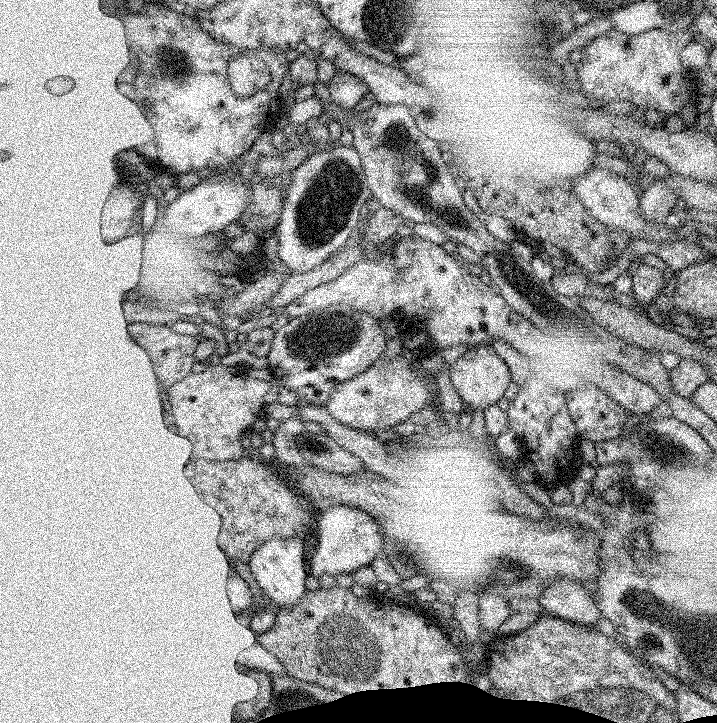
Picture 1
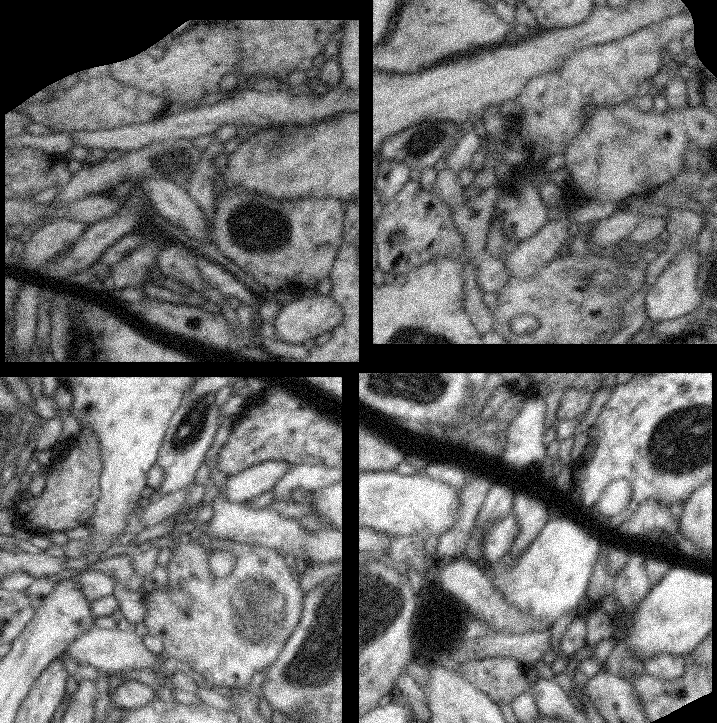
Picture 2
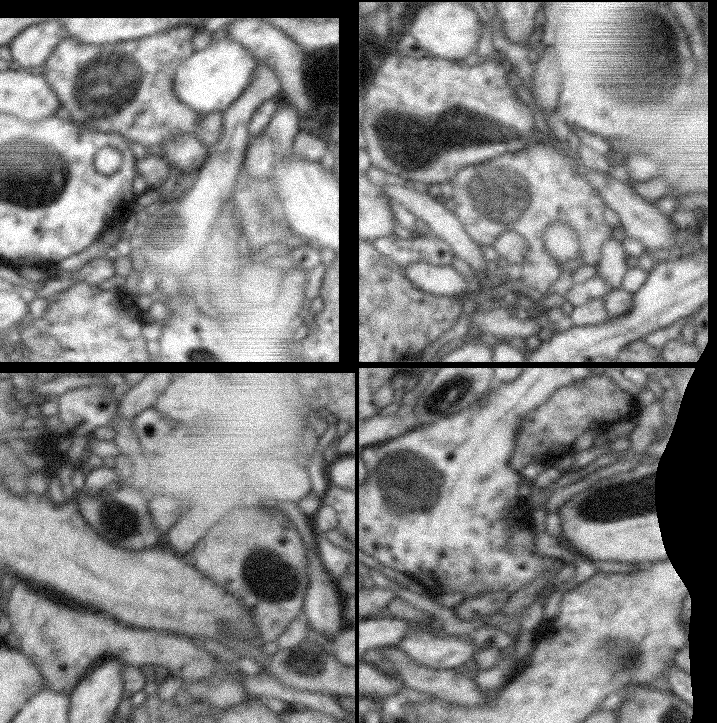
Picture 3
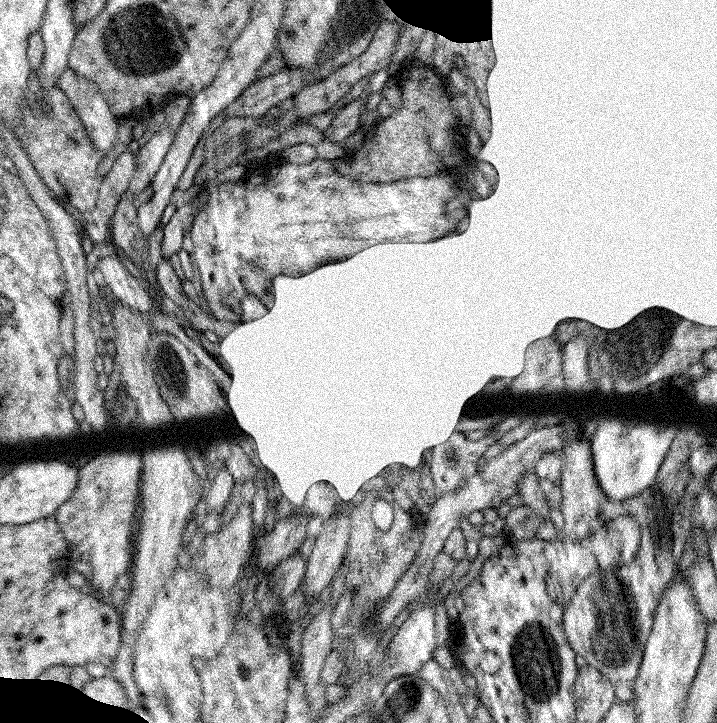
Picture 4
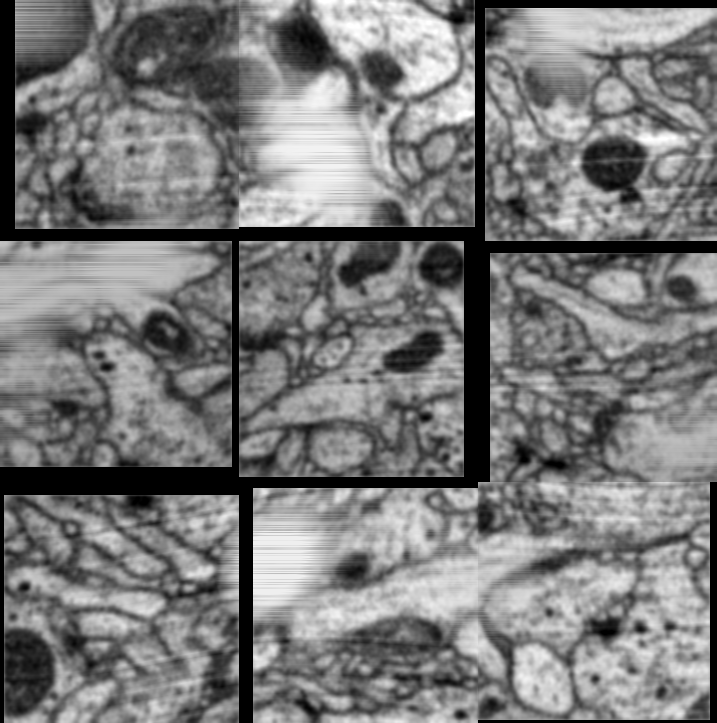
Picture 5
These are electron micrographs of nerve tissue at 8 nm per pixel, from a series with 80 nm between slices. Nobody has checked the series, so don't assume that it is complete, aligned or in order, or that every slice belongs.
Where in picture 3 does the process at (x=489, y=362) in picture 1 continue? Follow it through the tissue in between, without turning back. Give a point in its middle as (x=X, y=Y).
(x=271, y=476)

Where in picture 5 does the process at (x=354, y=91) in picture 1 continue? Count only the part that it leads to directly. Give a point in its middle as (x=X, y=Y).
(x=437, y=151)

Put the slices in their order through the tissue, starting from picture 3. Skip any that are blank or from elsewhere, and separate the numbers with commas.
3, 2, 4, 5, 1

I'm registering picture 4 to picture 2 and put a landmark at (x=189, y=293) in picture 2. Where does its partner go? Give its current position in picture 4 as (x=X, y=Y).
(x=191, y=294)

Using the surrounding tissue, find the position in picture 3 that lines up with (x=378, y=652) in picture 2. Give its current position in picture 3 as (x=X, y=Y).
(x=414, y=98)

